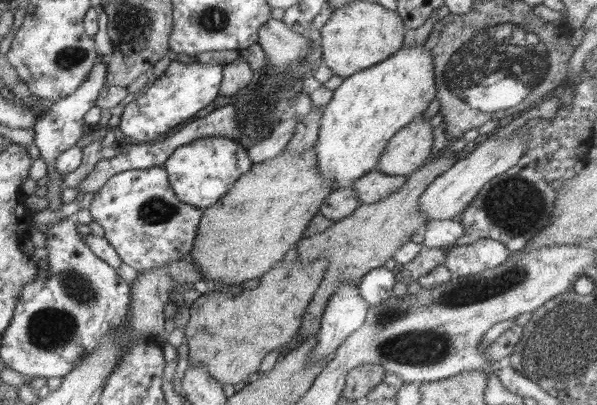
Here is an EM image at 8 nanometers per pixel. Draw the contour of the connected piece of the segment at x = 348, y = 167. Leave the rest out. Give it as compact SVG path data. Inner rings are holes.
M415 45L401 47L397 53L379 64L344 78L324 108L320 134L314 145L318 161L317 170L321 173L321 178L327 183L333 183L333 188L344 189L353 186L353 181L357 181L369 171L375 170L389 140L394 138L401 128L421 117L438 94L434 71L431 51L425 45Z

